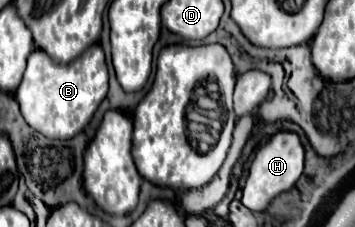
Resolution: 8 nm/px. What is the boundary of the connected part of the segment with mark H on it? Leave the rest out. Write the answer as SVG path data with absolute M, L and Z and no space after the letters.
M278 131L254 157L250 163L250 175L244 185L242 203L252 211L264 211L268 203L280 195L282 191L288 191L294 187L298 177L304 169L304 147L300 143L300 137L292 131Z

